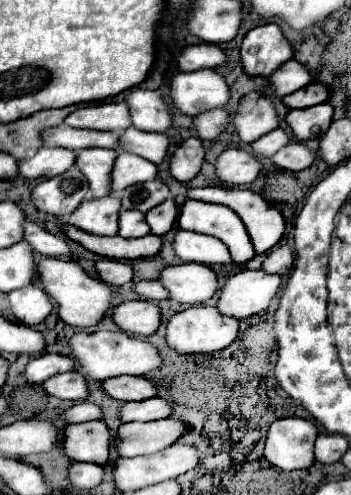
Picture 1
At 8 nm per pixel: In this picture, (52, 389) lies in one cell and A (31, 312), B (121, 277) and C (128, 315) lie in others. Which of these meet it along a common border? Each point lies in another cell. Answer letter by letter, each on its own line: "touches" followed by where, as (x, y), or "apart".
A: apart
B: apart
C: apart

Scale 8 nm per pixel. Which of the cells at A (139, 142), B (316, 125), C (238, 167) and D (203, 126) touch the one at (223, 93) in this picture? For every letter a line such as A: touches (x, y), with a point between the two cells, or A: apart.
A: apart
B: apart
C: apart
D: touches (208, 110)

